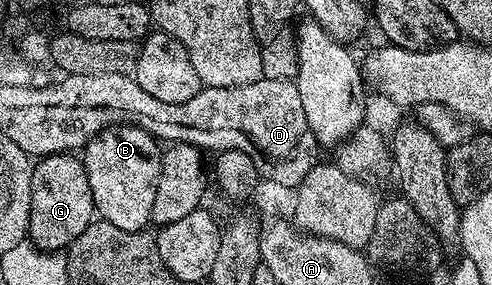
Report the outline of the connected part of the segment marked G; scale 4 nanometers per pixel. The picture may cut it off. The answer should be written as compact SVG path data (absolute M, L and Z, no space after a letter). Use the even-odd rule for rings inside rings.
M74 153L49 154L34 163L31 174L31 216L28 239L41 250L58 253L86 231L96 210L84 161Z

